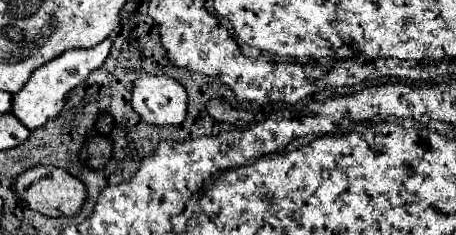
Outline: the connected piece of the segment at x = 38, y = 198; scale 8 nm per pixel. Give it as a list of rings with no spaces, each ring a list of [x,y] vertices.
[[[32,167],[16,179],[16,195],[34,211],[46,217],[72,217],[76,215],[86,199],[86,187],[80,179],[72,177],[64,169],[56,167]]]

